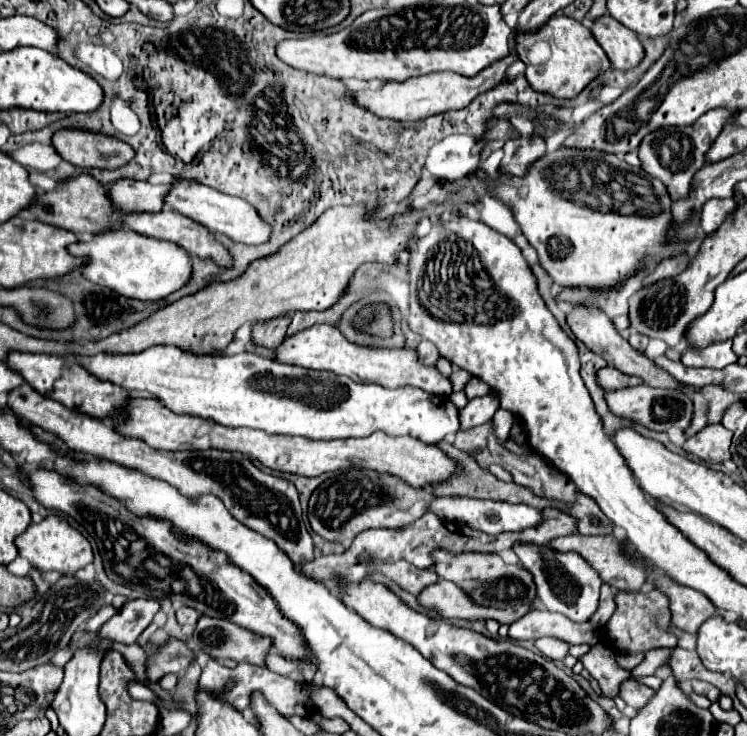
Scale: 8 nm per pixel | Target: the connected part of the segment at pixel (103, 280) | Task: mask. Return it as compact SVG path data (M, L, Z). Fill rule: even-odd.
M125 228L125 232L103 232L101 236L93 236L91 242L69 246L69 252L73 256L91 258L89 264L81 268L87 280L135 300L163 300L181 290L191 280L193 272L191 254L181 246L141 236L129 228Z

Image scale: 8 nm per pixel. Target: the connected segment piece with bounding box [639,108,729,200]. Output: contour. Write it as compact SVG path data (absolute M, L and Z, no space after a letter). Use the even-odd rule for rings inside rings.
M715 108L703 114L701 120L697 120L697 124L691 124L689 128L661 128L645 136L645 140L639 146L643 170L653 178L659 178L667 186L671 200L681 200L689 196L691 180L695 172L705 166L705 154L709 152L715 138L721 134L725 120L729 120L729 112L725 108Z

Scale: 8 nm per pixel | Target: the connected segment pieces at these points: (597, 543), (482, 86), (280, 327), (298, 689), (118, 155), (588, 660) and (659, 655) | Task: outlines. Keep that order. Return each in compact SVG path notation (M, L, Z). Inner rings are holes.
M571 534L571 536L559 536L547 542L547 546L555 552L577 552L581 554L591 568L597 570L601 580L615 590L641 590L645 584L645 572L641 568L633 568L625 564L625 556L621 556L621 544L615 540L615 536L581 536L581 534Z
M511 48L509 56L493 62L489 68L485 68L483 72L479 72L473 78L463 78L459 74L453 72L433 72L429 76L419 76L407 82L387 82L381 90L369 90L369 88L361 88L355 92L357 104L361 104L363 108L369 108L371 112L377 112L377 116L387 116L391 120L421 120L433 114L441 114L445 110L461 110L465 106L469 106L479 94L499 86L501 82L507 80L507 68L517 60L517 50Z
M289 318L283 320L271 320L269 324L253 324L251 330L251 342L255 346L263 346L269 350L275 350L285 340L285 330L289 326Z
M211 660L205 668L203 668L203 674L199 678L199 688L201 690L209 690L213 692L215 696L221 696L223 700L231 702L237 710L245 710L249 708L249 696L251 692L259 690L265 694L265 698L285 716L301 716L301 718L307 718L309 716L309 708L311 708L311 714L313 714L313 702L311 702L311 694L309 694L309 688L313 686L319 686L317 682L311 682L311 684L301 684L301 682L295 682L291 678L283 678L283 676L277 676L275 672L267 670L267 668L257 668L253 664L239 664L237 668L225 668L221 666L217 660ZM303 698L305 698L305 708L303 708Z
M59 130L53 136L53 146L63 160L79 168L115 170L135 156L135 150L123 140L85 130Z
M601 643L592 646L589 652L579 660L590 675L597 680L602 694L609 698L615 698L621 682L631 676L628 670L617 664L615 653Z
M657 648L657 650L647 652L643 664L639 664L637 668L631 670L633 678L643 678L643 676L653 674L661 664L665 664L665 660L667 660L669 656L671 656L671 650L667 650L667 648Z

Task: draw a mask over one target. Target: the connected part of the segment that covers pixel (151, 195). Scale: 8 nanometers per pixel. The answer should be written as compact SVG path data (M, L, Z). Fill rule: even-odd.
M117 180L109 192L113 192L113 203L117 208L114 218L119 219L121 213L149 212L157 214L165 206L165 196L169 194L171 184L149 184L137 180Z

